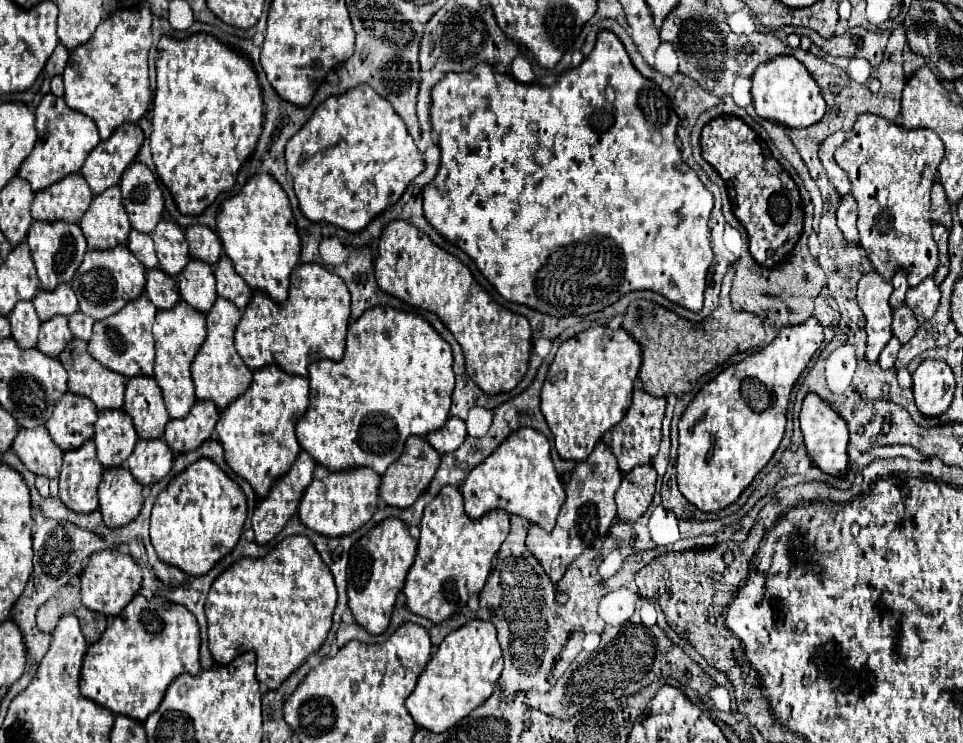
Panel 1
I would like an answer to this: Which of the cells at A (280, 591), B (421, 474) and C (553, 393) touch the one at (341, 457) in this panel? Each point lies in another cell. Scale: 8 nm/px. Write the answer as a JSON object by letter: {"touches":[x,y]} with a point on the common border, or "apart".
{"A":"apart","B":{"touches":[402,451]},"C":"apart"}

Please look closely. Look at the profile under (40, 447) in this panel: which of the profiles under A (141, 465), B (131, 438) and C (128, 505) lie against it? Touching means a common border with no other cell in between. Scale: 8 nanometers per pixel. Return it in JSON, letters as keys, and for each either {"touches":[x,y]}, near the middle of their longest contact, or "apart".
{"A":"apart","B":"apart","C":"apart"}

